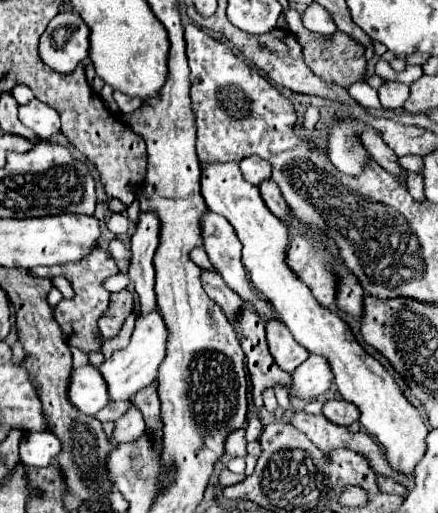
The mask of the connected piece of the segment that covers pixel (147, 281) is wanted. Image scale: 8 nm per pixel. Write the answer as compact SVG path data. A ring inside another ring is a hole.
M152 211L138 215L138 225L132 235L130 247L130 267L128 277L140 295L140 313L150 313L156 309L156 295L154 295L154 253L158 249L158 233L160 221L158 213Z

